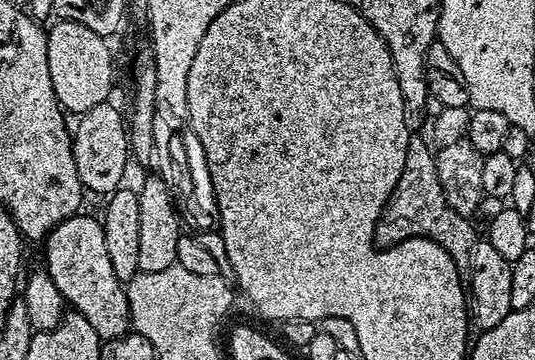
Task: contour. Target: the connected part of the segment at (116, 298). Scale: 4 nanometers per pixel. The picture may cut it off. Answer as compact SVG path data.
M79 212L63 218L56 228L44 239L46 262L44 269L52 276L52 284L60 288L67 303L88 324L92 324L96 336L103 343L122 338L131 329L128 296L123 282L112 268L108 247L104 245L104 228L97 217Z

